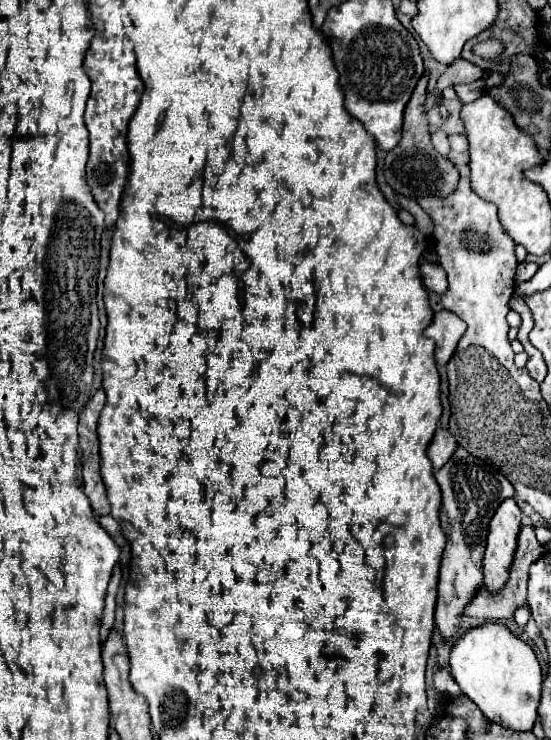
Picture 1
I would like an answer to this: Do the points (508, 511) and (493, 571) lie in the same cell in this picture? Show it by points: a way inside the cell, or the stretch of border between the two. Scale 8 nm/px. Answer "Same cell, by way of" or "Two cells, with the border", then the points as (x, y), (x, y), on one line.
Same cell, by way of (501, 545)

